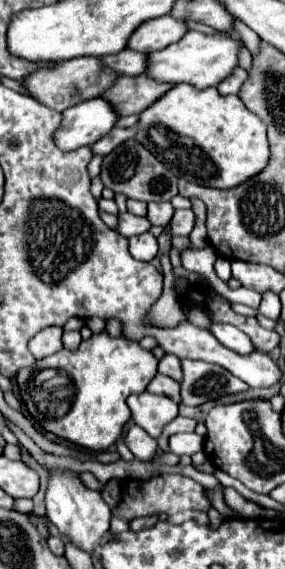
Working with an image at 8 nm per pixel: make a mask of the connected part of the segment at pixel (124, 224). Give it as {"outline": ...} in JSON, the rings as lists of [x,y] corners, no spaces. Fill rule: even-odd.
{"outline":[[[124,213],[124,215],[118,215],[118,233],[122,233],[124,237],[134,237],[134,235],[142,235],[150,229],[150,221],[148,217],[138,217],[138,215],[132,215],[132,213]]]}

